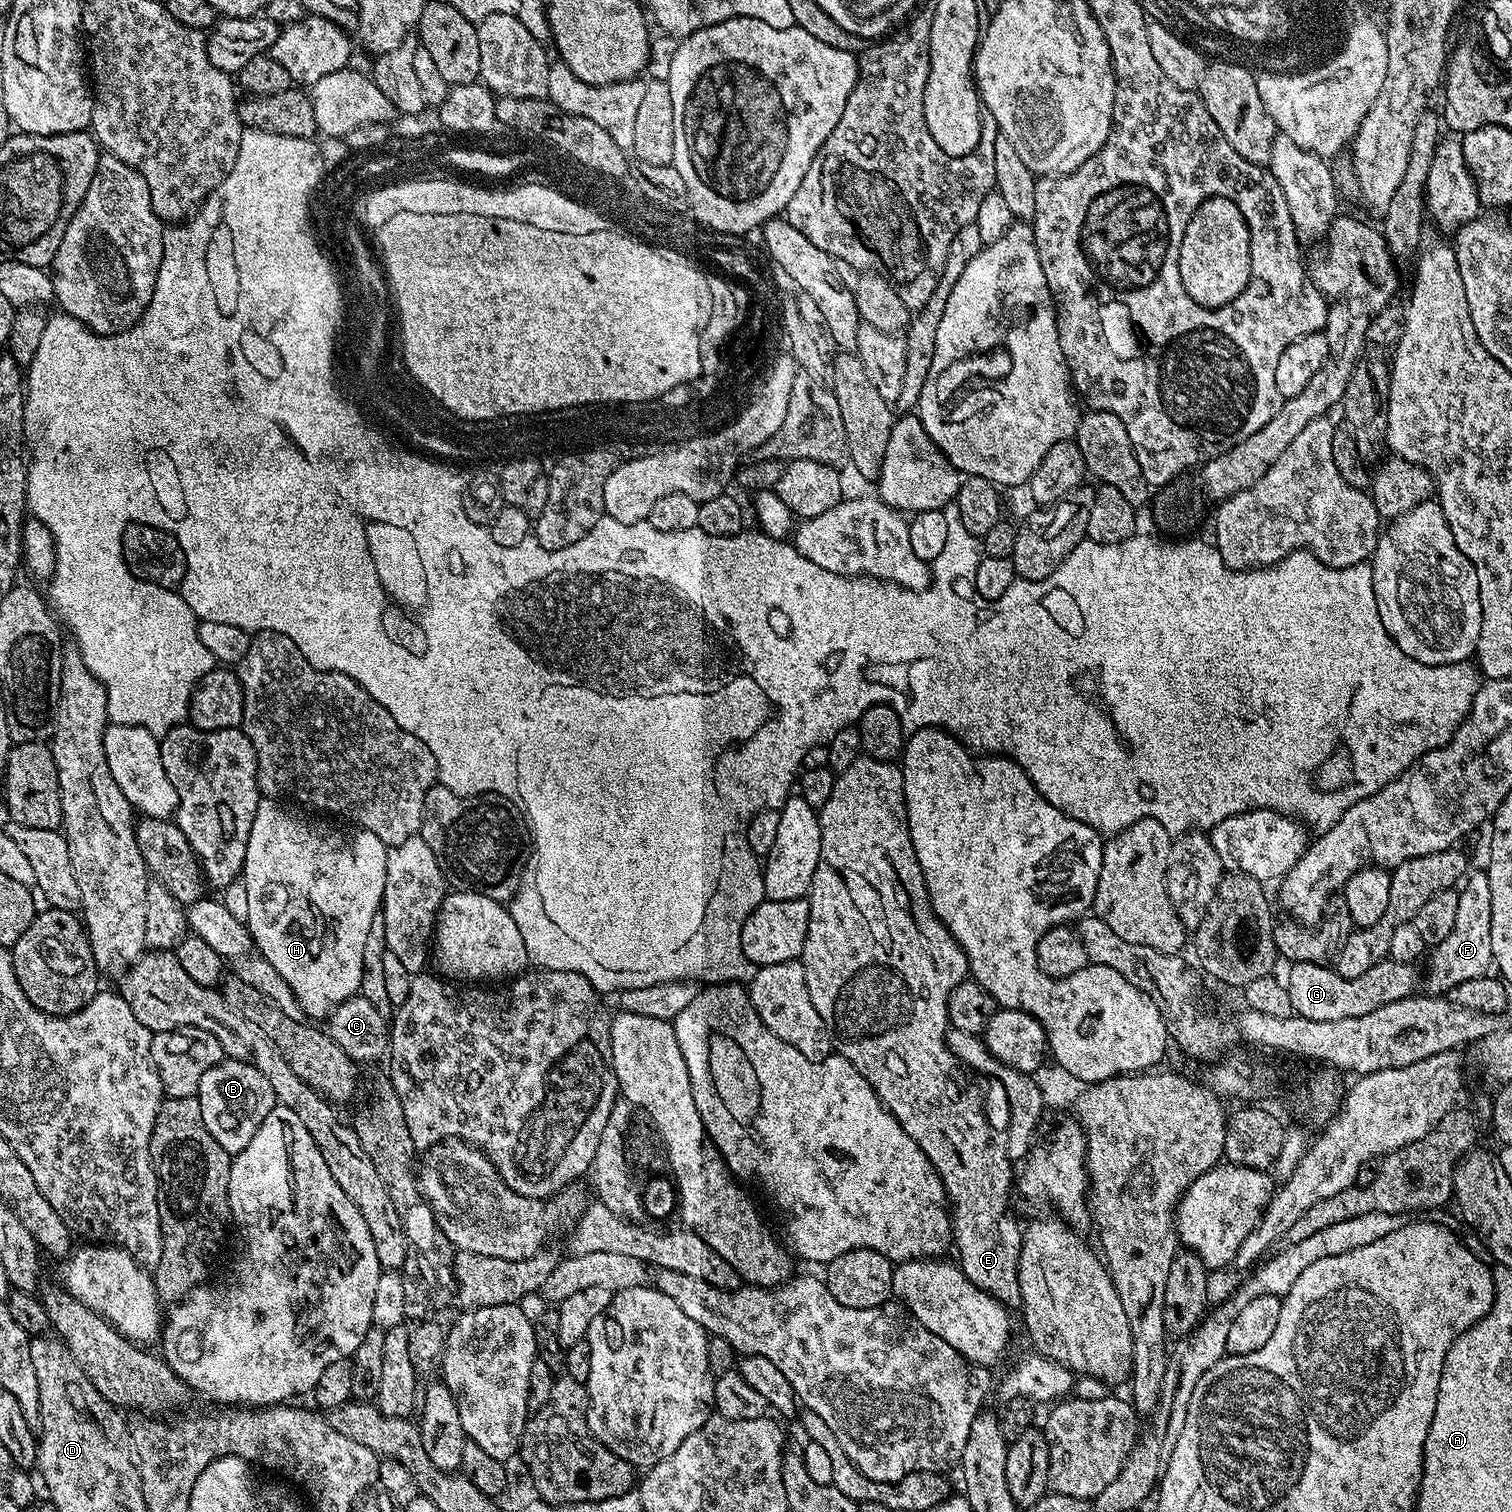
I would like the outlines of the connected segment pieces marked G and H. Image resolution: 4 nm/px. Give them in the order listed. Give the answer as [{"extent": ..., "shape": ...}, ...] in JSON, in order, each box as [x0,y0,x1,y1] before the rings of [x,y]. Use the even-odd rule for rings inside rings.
[{"extent":[1286,958,1417,1022],"shape":[[[1385,958],[1380,963],[1370,966],[1358,978],[1342,978],[1335,967],[1323,963],[1302,962],[1289,967],[1286,983],[1293,1013],[1315,1022],[1333,1022],[1342,1018],[1358,1018],[1377,1010],[1387,1003],[1405,999],[1417,991],[1415,963],[1406,960]]]},{"extent":[244,799,389,1022],"shape":[[[261,799],[256,808],[254,822],[250,826],[250,838],[246,842],[246,858],[244,859],[244,908],[248,911],[246,915],[247,928],[252,936],[255,951],[265,959],[269,960],[279,972],[284,975],[284,981],[292,987],[296,1000],[300,1004],[301,1013],[309,1021],[324,1022],[331,1016],[332,1011],[342,1002],[346,1002],[351,996],[360,991],[364,963],[362,962],[362,950],[366,950],[366,934],[370,934],[370,922],[376,911],[379,911],[384,898],[384,887],[386,886],[386,862],[388,861],[389,849],[374,834],[363,830],[348,830],[346,834],[332,828],[319,828],[316,824],[307,824],[296,816],[291,816],[284,809],[279,808],[279,803],[271,799]]]}]

